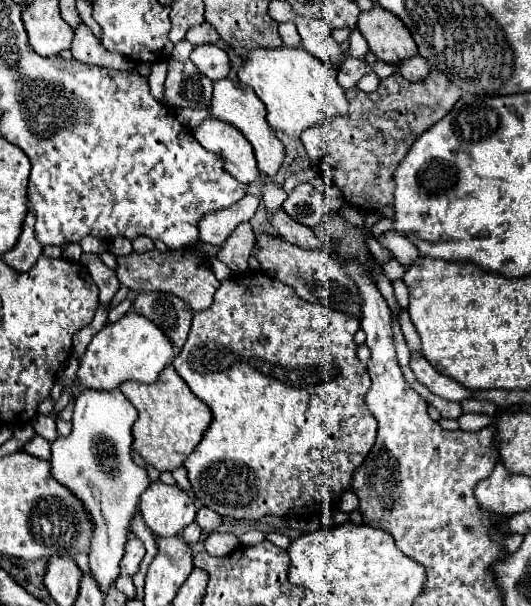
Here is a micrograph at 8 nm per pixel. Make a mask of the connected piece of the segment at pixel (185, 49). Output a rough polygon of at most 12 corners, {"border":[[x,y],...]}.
{"border":[[182,40],[174,46],[172,58],[186,60],[190,58],[192,46]]}

